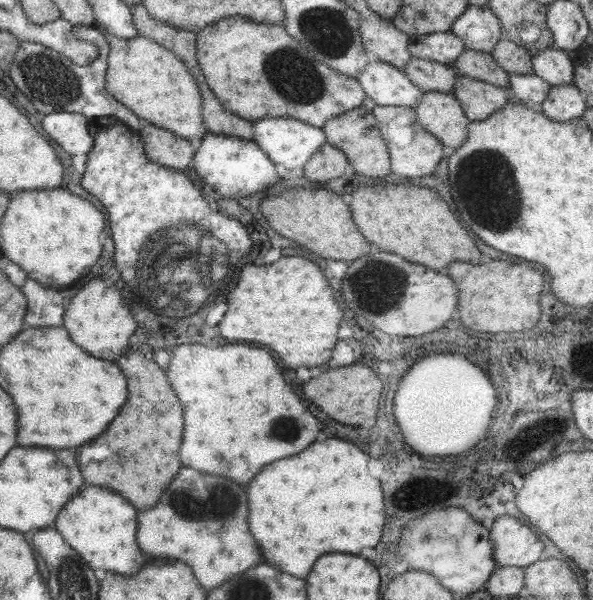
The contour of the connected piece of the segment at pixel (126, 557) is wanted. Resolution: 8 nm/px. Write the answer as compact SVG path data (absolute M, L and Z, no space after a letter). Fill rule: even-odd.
M89 485L79 487L79 491L71 495L69 501L59 509L51 525L91 569L129 577L135 575L145 563L146 556L139 551L135 543L135 509L119 495L113 495L107 489Z

